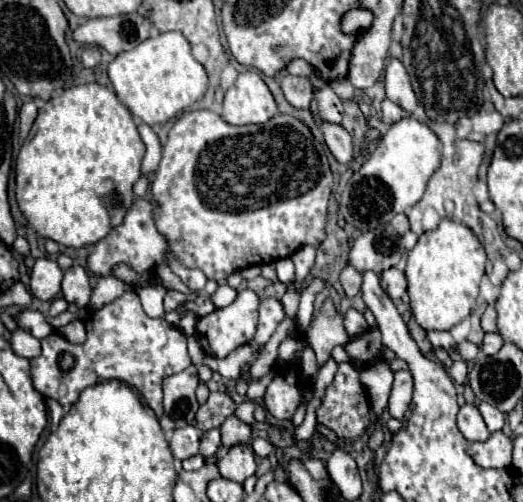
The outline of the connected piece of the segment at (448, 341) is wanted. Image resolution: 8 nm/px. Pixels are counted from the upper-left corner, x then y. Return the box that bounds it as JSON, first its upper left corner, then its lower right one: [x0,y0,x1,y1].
[427,331,457,353]

